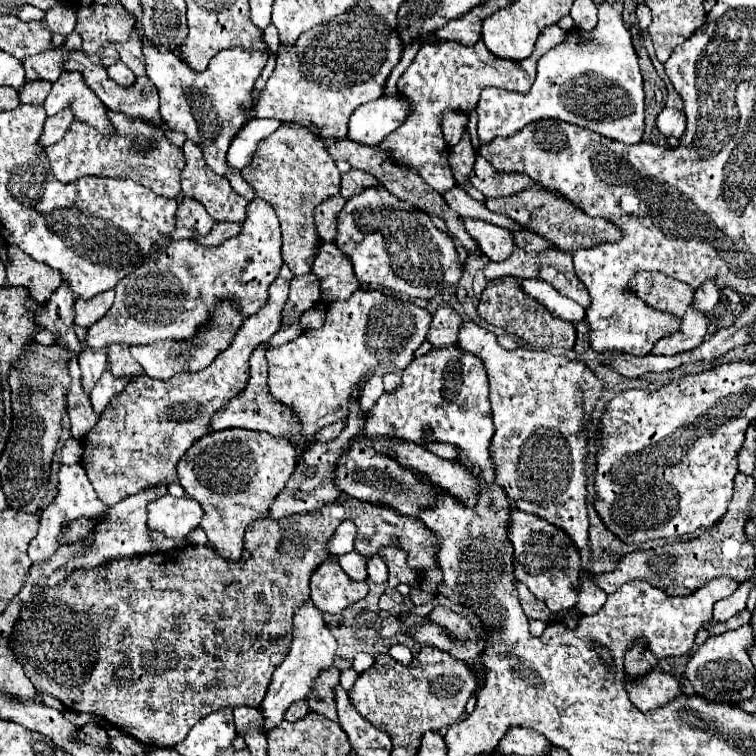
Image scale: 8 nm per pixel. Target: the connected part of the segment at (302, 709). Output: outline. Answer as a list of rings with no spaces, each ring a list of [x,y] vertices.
[[[300,700],[300,702],[294,702],[290,708],[288,708],[288,712],[286,712],[286,720],[296,720],[296,716],[304,716],[304,714],[308,714],[310,712],[310,708],[308,708],[308,702],[306,700]]]

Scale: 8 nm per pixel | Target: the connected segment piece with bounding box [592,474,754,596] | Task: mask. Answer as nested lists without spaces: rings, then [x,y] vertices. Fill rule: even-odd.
[[[736,474],[734,478],[734,496],[730,500],[730,508],[726,516],[708,532],[698,536],[696,540],[666,544],[646,552],[630,552],[620,558],[620,564],[614,572],[594,574],[592,580],[606,592],[612,594],[620,584],[642,578],[652,586],[664,590],[670,596],[686,596],[696,592],[700,586],[710,582],[716,576],[730,576],[736,582],[744,582],[754,572],[754,548],[746,540],[744,524],[750,518],[750,502],[754,498],[754,478]]]

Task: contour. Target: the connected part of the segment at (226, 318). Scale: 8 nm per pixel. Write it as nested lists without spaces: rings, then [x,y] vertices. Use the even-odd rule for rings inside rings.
[[[222,300],[218,302],[218,308],[210,318],[210,324],[206,324],[206,328],[198,332],[198,336],[194,338],[196,342],[178,344],[176,340],[162,340],[162,344],[134,346],[130,348],[130,354],[144,368],[146,376],[168,380],[180,372],[198,372],[198,368],[206,368],[222,350],[230,346],[230,340],[234,340],[234,332],[238,332],[240,326],[242,326],[242,316],[236,308],[232,308],[232,300]]]

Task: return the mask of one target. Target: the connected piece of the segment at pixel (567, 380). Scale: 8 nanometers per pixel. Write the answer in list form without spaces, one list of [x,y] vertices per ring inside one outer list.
[[[464,322],[458,336],[458,346],[484,362],[490,382],[490,404],[496,434],[492,438],[492,460],[496,464],[496,482],[504,486],[508,498],[516,508],[528,514],[536,514],[550,524],[562,528],[580,552],[580,568],[588,578],[590,570],[590,542],[588,542],[588,516],[586,516],[586,434],[580,434],[588,426],[588,418],[596,400],[602,394],[604,382],[592,374],[592,370],[580,360],[568,360],[544,350],[504,350],[500,348],[496,334],[478,326],[476,322]]]

